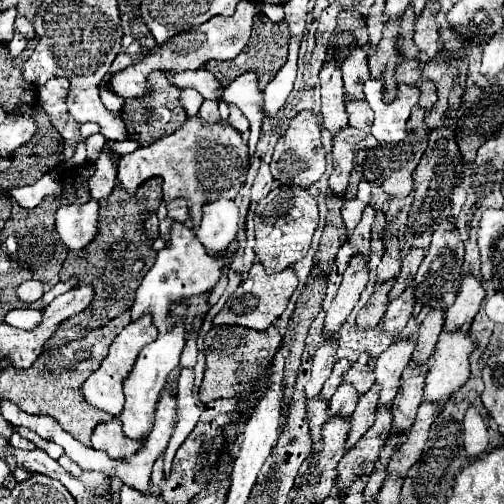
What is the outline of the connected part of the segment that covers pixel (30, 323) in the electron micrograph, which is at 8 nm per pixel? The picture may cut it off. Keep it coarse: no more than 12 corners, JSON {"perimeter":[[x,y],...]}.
{"perimeter":[[14,309],[4,321],[20,329],[32,329],[42,311]]}

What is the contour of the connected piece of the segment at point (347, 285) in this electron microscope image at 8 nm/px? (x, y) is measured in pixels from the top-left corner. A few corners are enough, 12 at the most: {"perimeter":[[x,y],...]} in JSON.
{"perimeter":[[356,255],[326,311],[322,335],[338,335],[368,283],[368,267]]}

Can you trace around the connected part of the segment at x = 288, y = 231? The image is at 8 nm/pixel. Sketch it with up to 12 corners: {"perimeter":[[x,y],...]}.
{"perimeter":[[276,187],[258,201],[254,253],[266,273],[304,259],[316,199]]}

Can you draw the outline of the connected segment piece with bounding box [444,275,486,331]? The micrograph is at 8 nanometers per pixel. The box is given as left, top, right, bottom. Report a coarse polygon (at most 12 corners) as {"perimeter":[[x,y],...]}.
{"perimeter":[[472,275],[462,279],[444,331],[466,331],[486,291]]}

